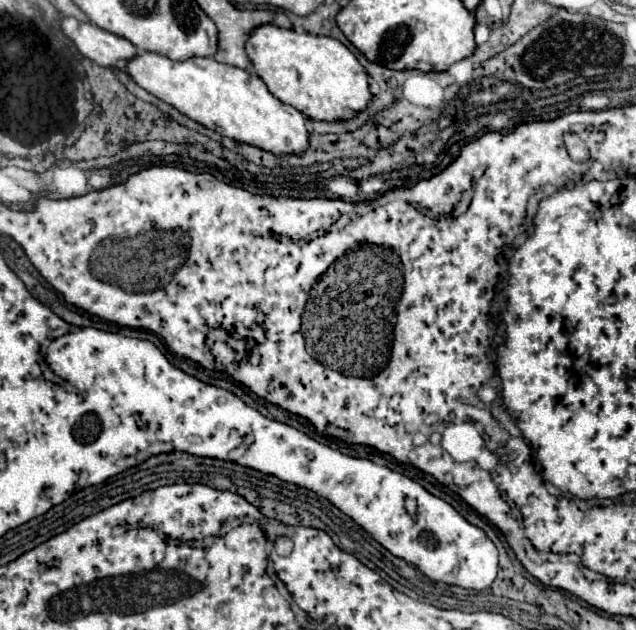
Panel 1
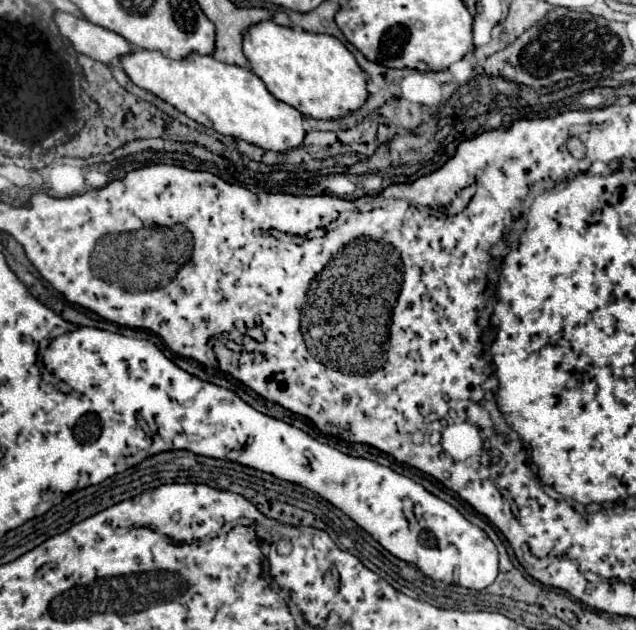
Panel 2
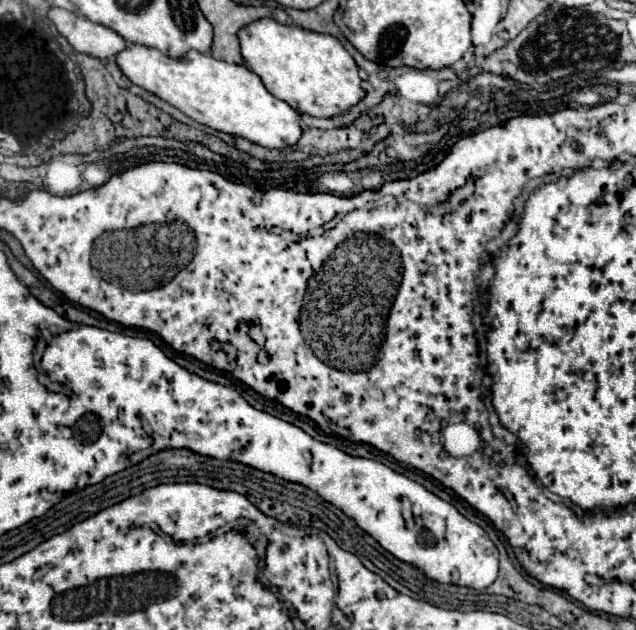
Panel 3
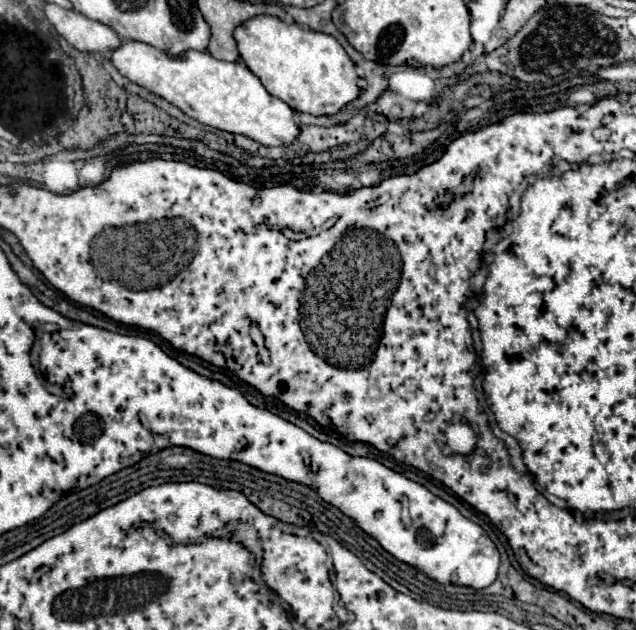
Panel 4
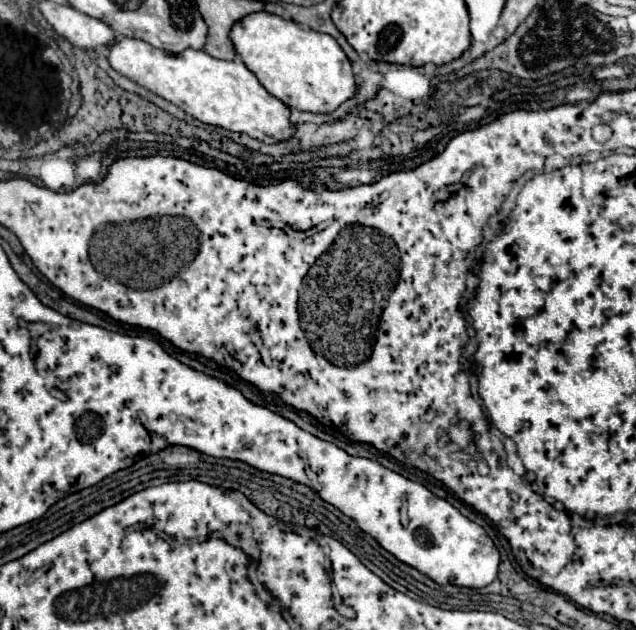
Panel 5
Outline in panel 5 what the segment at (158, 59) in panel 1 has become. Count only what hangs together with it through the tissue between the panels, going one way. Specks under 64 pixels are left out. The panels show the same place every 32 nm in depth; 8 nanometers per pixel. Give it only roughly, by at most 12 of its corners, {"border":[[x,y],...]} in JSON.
{"border":[[134,38],[116,72],[204,124],[290,140],[290,108],[242,60]]}

